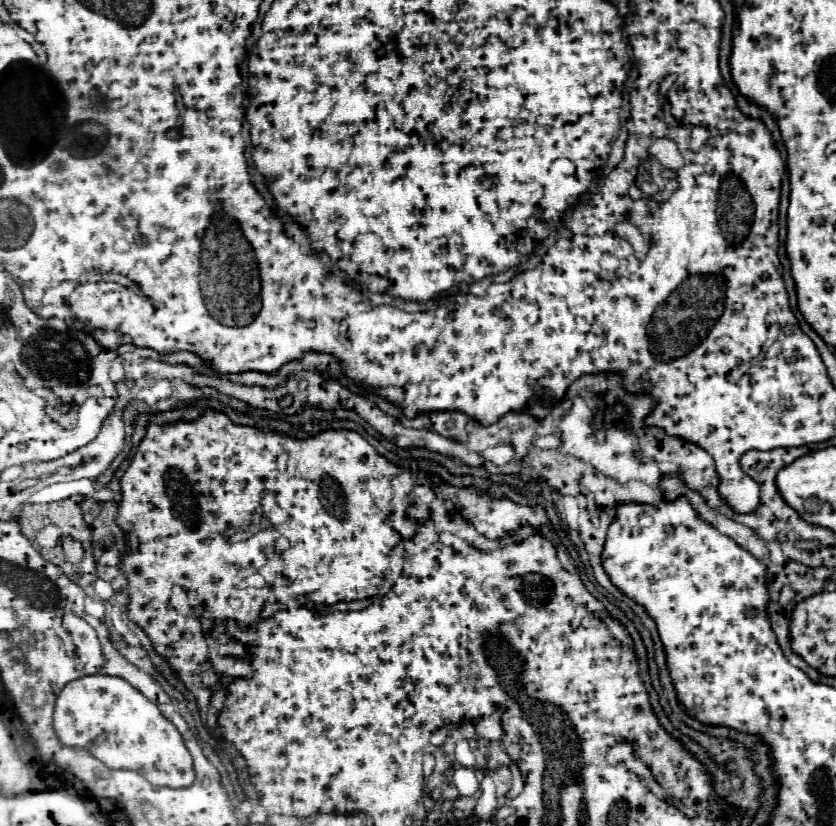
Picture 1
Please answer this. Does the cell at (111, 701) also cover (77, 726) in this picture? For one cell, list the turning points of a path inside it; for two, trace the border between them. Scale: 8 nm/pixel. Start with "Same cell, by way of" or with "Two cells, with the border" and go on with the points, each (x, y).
Same cell, by way of (97, 712)

